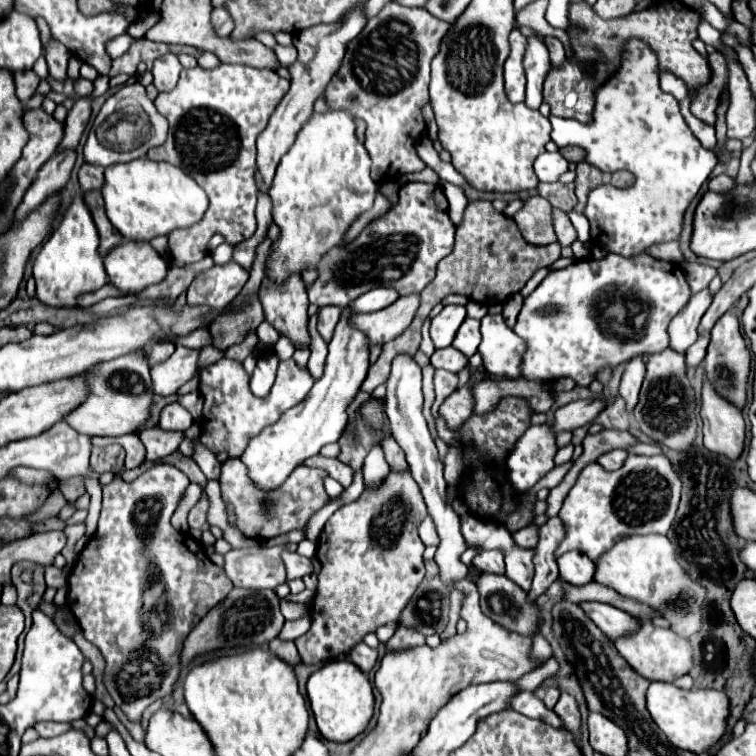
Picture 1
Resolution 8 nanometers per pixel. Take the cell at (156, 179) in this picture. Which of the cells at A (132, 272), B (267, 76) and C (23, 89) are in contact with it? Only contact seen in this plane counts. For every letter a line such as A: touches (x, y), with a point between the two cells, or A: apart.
A: touches (136, 240)
B: touches (193, 180)
C: apart

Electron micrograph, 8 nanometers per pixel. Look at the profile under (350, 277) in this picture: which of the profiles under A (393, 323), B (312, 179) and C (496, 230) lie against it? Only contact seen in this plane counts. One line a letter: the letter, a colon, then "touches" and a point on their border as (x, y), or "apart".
A: touches (409, 293)
B: touches (324, 254)
C: touches (441, 259)

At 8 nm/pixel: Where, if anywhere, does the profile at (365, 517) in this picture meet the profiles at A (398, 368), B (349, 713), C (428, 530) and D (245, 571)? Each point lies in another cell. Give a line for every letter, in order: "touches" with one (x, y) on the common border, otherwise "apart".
A: touches (420, 492)
B: touches (333, 659)
C: touches (417, 531)
D: apart

